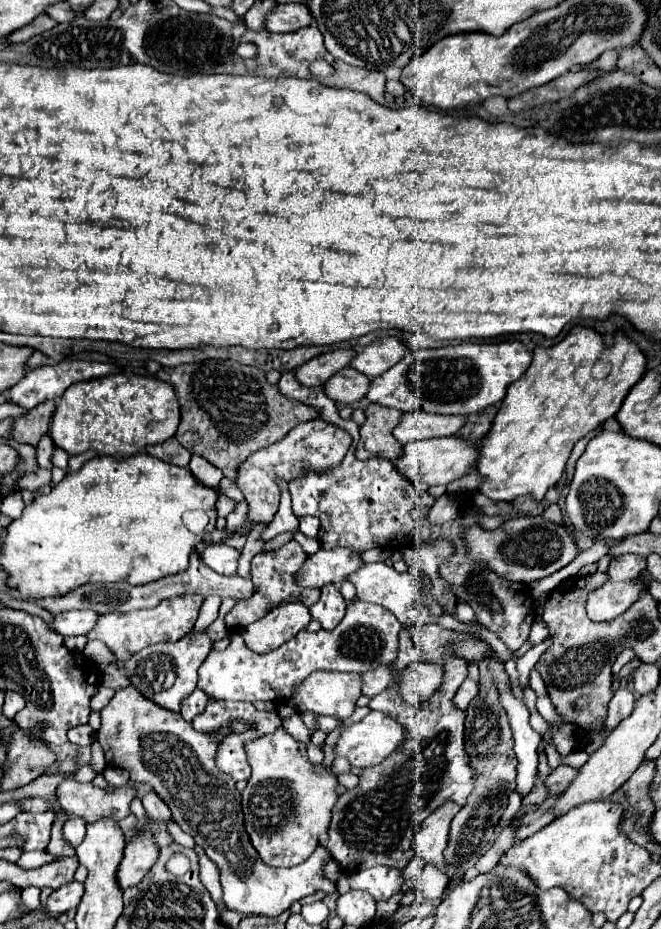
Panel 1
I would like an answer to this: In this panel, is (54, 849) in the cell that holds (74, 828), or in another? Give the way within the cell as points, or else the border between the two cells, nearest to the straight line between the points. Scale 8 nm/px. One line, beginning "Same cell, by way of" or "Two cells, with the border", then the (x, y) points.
Two cells, with the border (70, 818), (63, 825), (63, 835), (65, 836), (65, 839), (69, 843), (71, 843), (73, 847), (76, 848)

